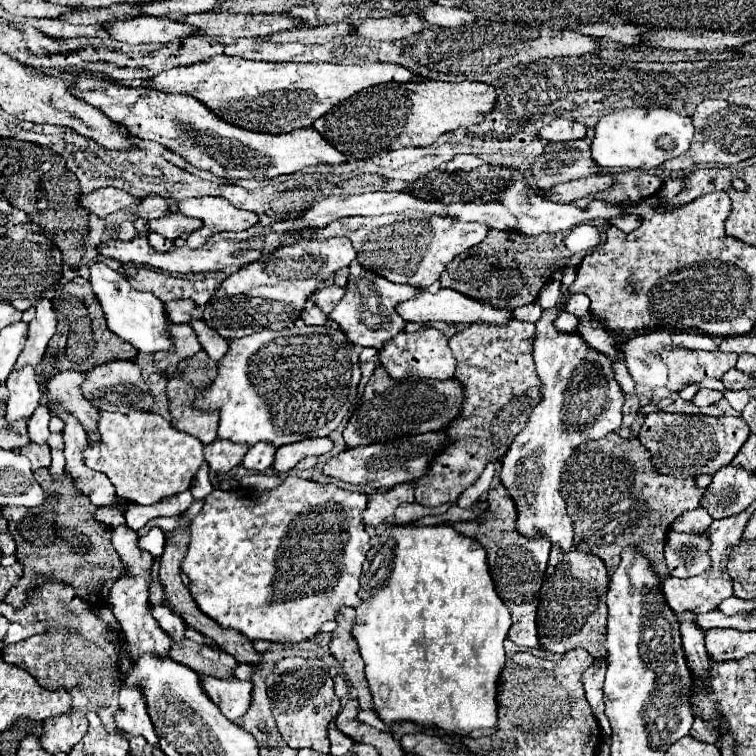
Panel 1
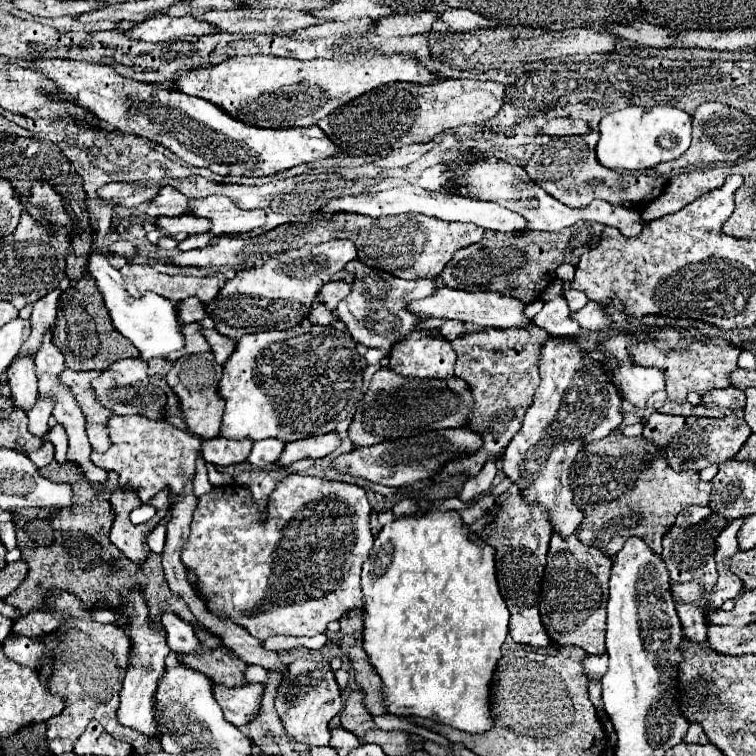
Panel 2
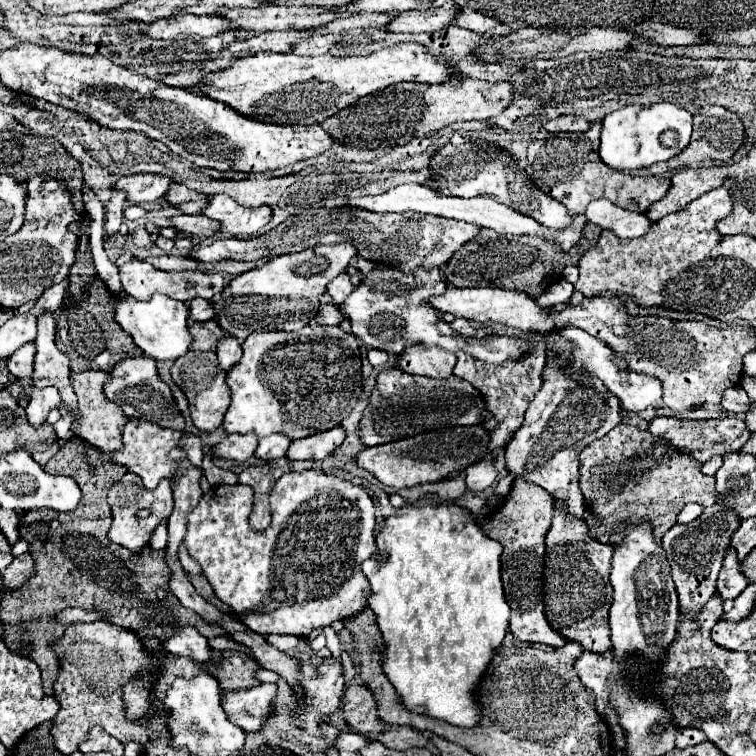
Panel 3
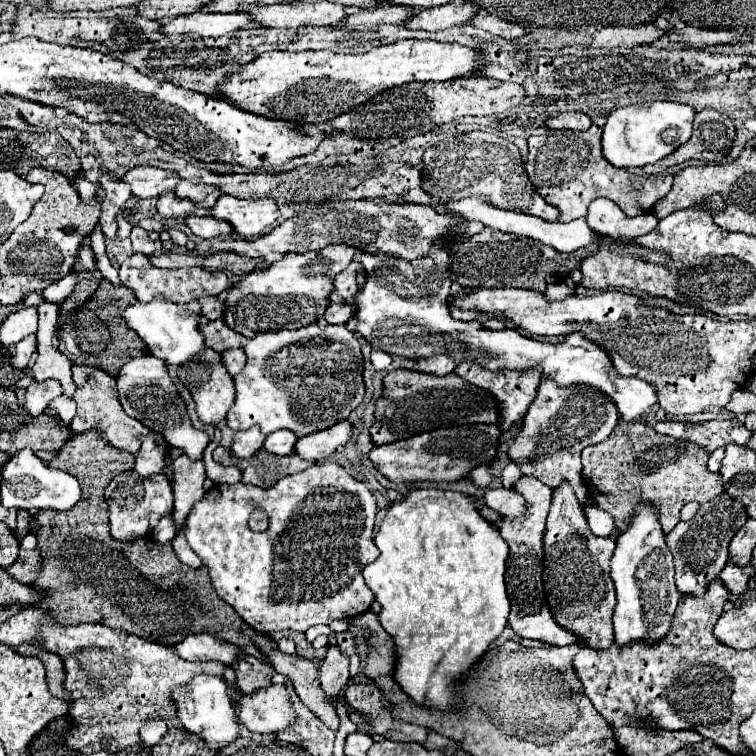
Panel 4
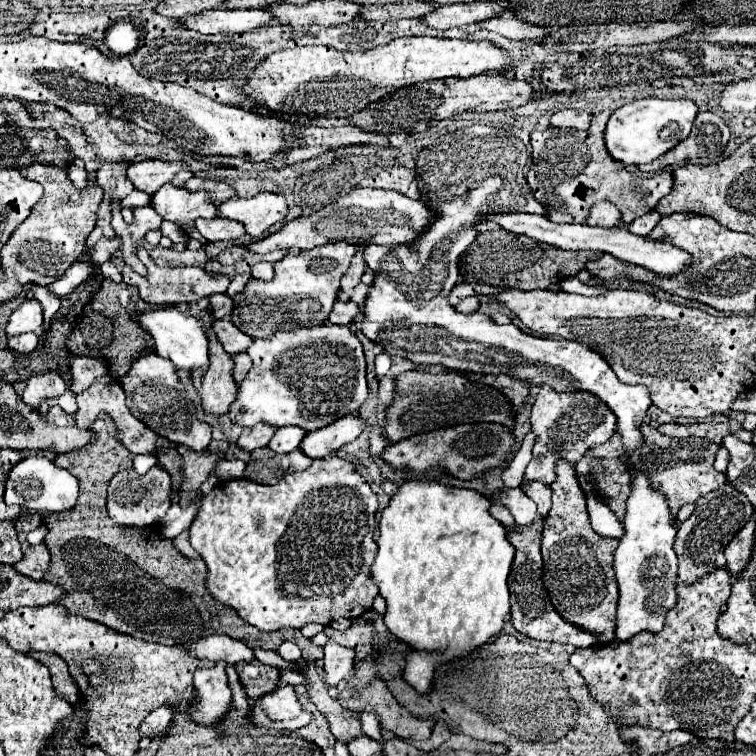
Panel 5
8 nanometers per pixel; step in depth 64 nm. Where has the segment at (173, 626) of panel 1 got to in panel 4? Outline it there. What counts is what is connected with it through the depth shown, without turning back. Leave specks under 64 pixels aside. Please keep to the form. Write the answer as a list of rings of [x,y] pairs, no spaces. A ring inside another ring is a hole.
[[[192,634],[182,642],[174,644],[172,650],[184,660],[218,660],[224,664],[232,664],[234,656],[240,656],[240,648],[234,644],[222,644],[214,636]]]

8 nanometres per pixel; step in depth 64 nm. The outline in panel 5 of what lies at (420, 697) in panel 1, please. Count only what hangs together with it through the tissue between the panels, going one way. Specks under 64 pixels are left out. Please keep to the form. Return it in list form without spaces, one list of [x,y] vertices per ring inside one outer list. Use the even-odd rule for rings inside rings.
[[[412,480],[412,482],[406,482],[398,488],[398,492],[390,498],[390,504],[388,508],[382,512],[382,518],[380,518],[380,524],[378,524],[378,538],[376,538],[376,544],[378,544],[378,556],[374,560],[374,564],[370,566],[370,578],[374,580],[374,584],[378,586],[380,590],[380,596],[386,600],[386,612],[384,612],[384,624],[386,628],[400,640],[404,640],[410,650],[412,650],[412,656],[414,658],[408,658],[404,670],[402,670],[402,678],[408,686],[412,686],[416,692],[420,694],[428,694],[432,688],[432,680],[436,676],[436,668],[438,668],[438,658],[442,656],[444,662],[452,662],[452,660],[458,660],[458,658],[464,658],[466,654],[474,652],[476,648],[480,648],[482,644],[486,644],[492,636],[500,634],[506,618],[508,618],[508,612],[510,612],[510,592],[508,592],[508,574],[510,574],[510,566],[512,566],[512,560],[514,560],[514,546],[506,540],[506,528],[494,520],[490,514],[488,514],[488,508],[490,508],[490,500],[486,496],[482,496],[480,492],[474,492],[474,490],[462,490],[462,488],[446,488],[442,484],[430,484],[430,482],[420,482],[420,480]]]

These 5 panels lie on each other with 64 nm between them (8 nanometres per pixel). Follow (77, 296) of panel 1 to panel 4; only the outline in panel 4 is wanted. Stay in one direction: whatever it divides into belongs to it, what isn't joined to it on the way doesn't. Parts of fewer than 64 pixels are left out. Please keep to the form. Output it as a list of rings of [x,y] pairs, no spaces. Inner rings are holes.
[[[100,280],[92,298],[86,300],[74,314],[66,318],[64,326],[58,332],[58,348],[78,366],[96,366],[108,372],[110,376],[116,376],[118,368],[122,368],[126,360],[146,354],[146,346],[142,346],[138,336],[134,336],[134,332],[130,332],[130,328],[126,328],[126,322],[122,320],[122,308],[134,302],[136,298],[130,288],[114,288],[108,280]]]

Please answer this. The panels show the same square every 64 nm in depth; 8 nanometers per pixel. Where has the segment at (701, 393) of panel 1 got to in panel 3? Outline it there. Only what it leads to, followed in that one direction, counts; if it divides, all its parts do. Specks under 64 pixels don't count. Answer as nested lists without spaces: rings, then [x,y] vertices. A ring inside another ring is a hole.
[[[734,386],[734,388],[728,388],[728,392],[722,394],[720,406],[726,412],[732,412],[732,414],[740,414],[740,412],[744,414],[744,412],[750,410],[750,400],[748,400],[742,386]]]

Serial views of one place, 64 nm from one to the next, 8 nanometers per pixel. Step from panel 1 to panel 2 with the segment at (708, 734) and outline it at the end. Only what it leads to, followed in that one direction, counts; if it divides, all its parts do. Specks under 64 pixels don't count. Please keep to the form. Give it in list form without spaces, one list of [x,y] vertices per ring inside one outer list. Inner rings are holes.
[[[690,724],[690,730],[688,730],[688,734],[686,734],[684,742],[694,742],[694,744],[708,744],[710,740],[708,740],[708,736],[704,734],[704,730],[702,730],[702,726],[700,726],[700,724]]]

